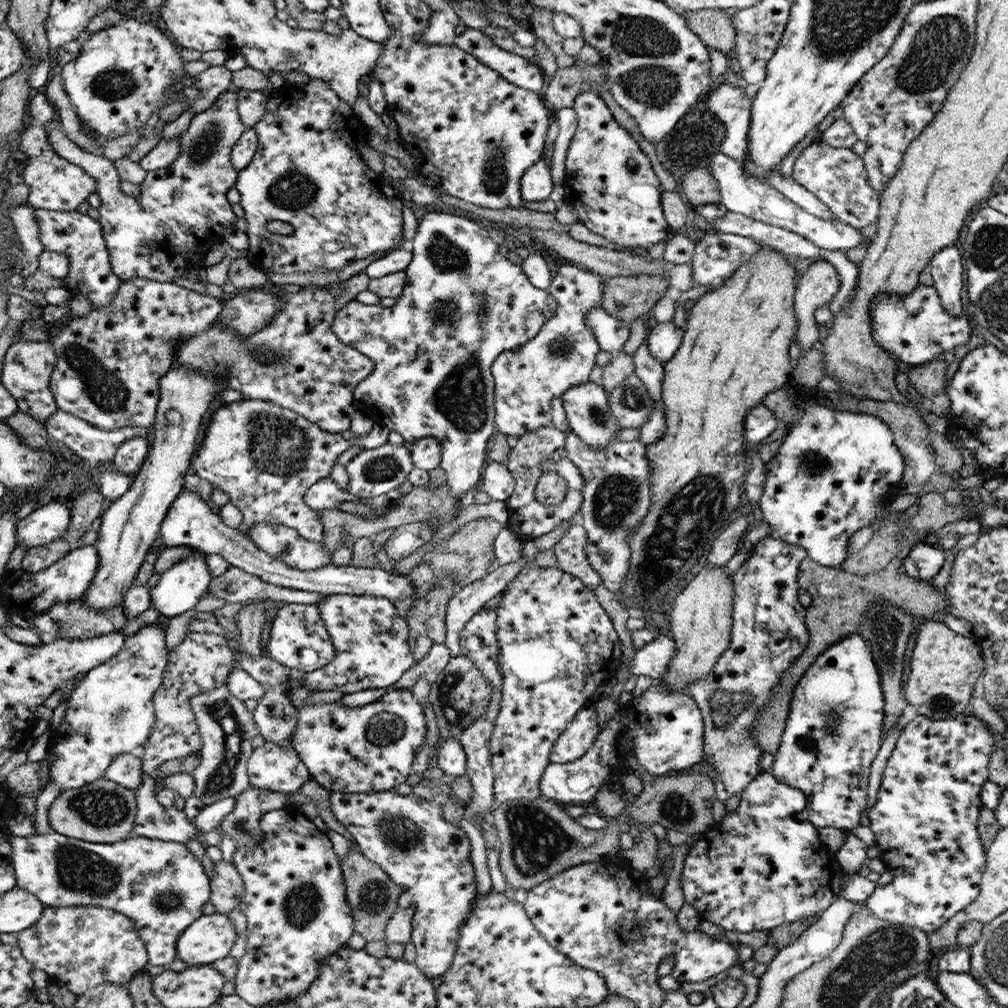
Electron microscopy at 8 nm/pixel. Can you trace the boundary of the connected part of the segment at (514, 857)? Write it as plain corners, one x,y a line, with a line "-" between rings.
543,797
505,802
491,814
498,836
499,867
510,887
527,892
573,866
618,855
619,833
627,826
627,819
619,817
618,826
608,824
602,830
586,828
572,819
565,807

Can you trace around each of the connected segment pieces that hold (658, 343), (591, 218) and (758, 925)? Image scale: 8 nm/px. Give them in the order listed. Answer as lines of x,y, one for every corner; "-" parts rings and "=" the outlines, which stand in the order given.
674,321
654,324
646,342
650,354
662,364
668,362
682,343
685,327
676,326
=
596,90
576,96
576,132
565,159
564,203
576,210
579,221
592,232
626,248
645,248
662,242
672,232
664,211
662,186
638,142
620,128
612,110
=
763,771
743,790
738,808
733,812
726,812
724,819
716,823
710,830
706,830
703,836
693,843
688,851
683,871
681,873
681,887
685,896
685,902
689,902
703,920
709,920
718,926
722,926
726,931
752,932
752,930
772,930
777,926
782,926
787,922
798,922
803,918
810,918
814,922
814,917
821,914
831,906
832,901
838,897
839,881
841,871
838,869
836,854
829,848
828,843
820,838
820,827
816,826
808,818
807,806
808,796
799,787
792,787
788,783
782,783
776,779
769,771

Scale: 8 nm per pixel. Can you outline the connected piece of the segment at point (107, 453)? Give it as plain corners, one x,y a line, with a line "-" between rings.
56,409
51,418
45,421
48,434
52,435
54,442
62,442
71,447
82,459
98,460
104,466
109,466
110,461
115,457
118,448
124,441
131,440
134,437
150,437
150,429
140,428
139,426
123,426
112,430
104,430
86,419
78,418
68,411

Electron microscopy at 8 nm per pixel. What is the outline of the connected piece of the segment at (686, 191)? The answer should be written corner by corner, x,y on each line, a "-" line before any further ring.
708,167
687,172
678,188
686,203
695,208
721,203
718,181
712,176

